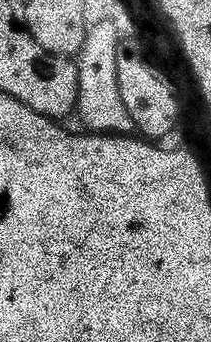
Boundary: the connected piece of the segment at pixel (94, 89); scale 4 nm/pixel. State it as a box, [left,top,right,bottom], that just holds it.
[77,23,130,134]

